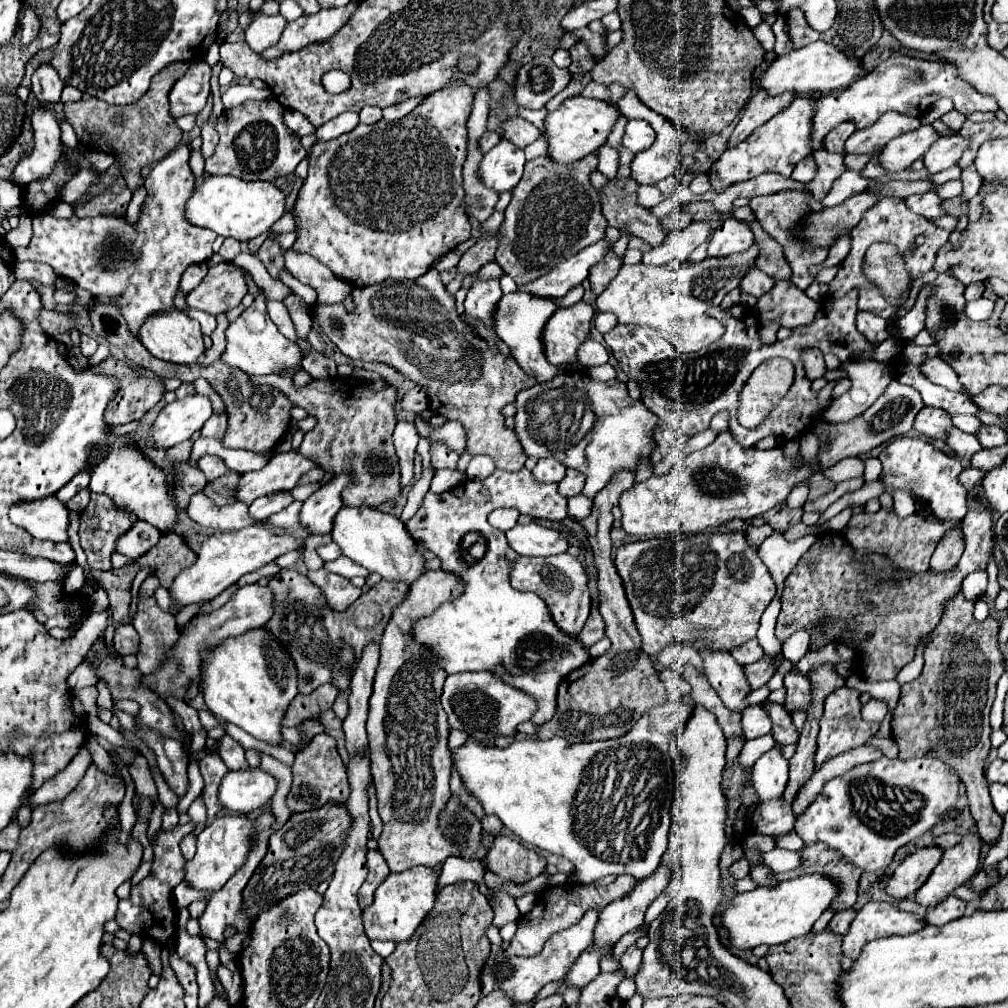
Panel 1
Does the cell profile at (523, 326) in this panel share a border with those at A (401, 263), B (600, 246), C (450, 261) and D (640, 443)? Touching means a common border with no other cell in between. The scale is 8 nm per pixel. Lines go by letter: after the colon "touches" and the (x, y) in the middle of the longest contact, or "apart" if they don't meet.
A: apart
B: touches (537, 294)
C: apart
D: touches (547, 380)

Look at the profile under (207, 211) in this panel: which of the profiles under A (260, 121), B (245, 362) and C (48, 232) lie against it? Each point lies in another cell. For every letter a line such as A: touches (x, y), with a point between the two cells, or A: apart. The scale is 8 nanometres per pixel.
A: touches (242, 178)
B: apart
C: touches (195, 223)

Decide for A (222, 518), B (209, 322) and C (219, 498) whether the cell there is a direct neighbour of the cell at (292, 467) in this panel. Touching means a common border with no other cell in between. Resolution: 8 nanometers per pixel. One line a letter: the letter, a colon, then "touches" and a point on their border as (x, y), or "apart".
A: touches (244, 502)
B: apart
C: touches (237, 487)

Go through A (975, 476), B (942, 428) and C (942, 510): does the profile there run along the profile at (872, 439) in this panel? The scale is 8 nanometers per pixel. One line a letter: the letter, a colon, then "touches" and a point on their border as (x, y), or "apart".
A: apart
B: touches (915, 417)
C: touches (898, 436)

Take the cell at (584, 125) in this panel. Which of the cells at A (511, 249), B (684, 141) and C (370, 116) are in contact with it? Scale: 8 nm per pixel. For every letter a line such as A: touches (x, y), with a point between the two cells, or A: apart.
A: touches (569, 162)
B: touches (620, 110)
C: apart

